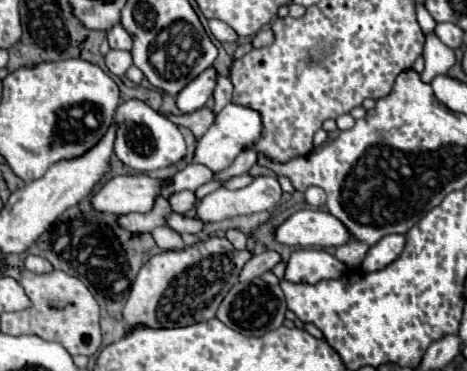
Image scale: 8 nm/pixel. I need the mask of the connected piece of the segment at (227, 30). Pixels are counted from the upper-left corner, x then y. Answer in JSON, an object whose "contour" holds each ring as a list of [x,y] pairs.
{"contour":[[[210,20],[210,30],[212,30],[214,38],[220,42],[234,42],[236,40],[236,32],[220,20]]]}

